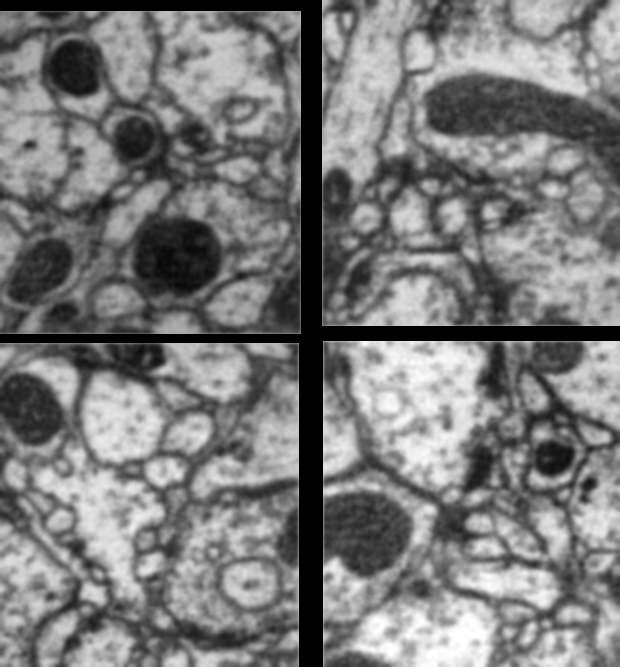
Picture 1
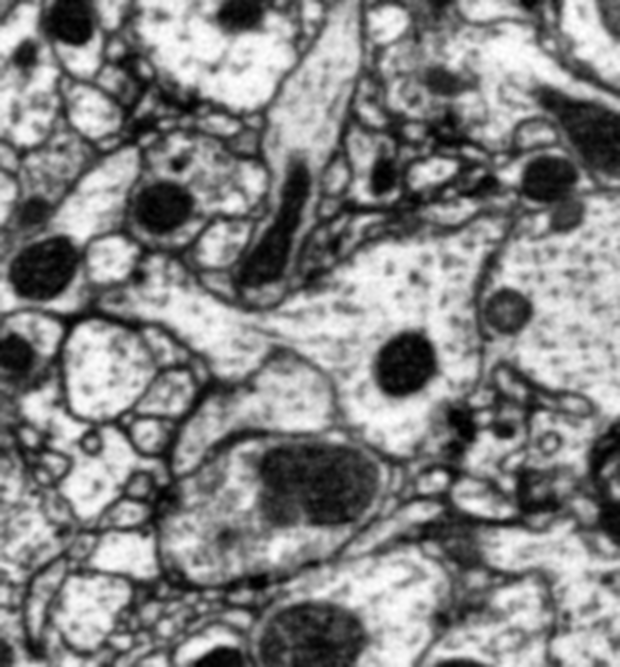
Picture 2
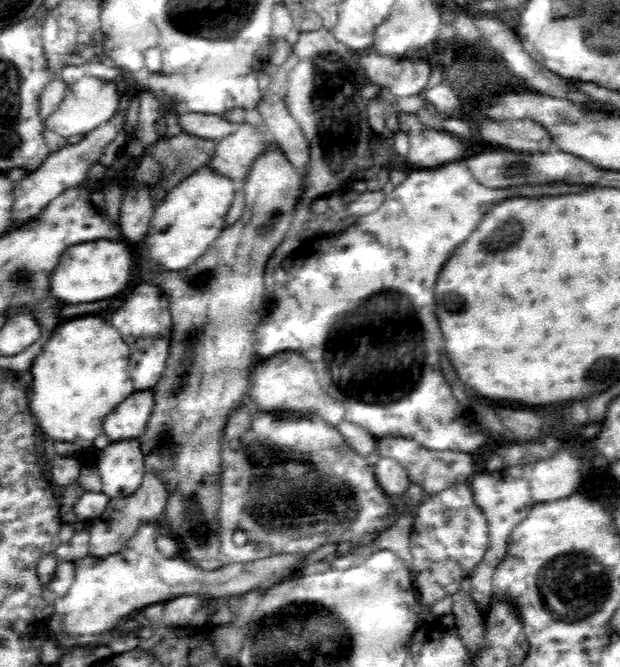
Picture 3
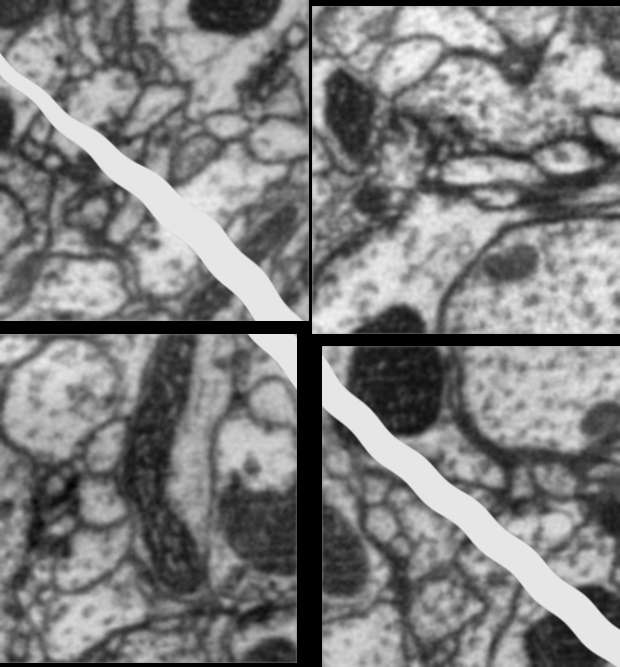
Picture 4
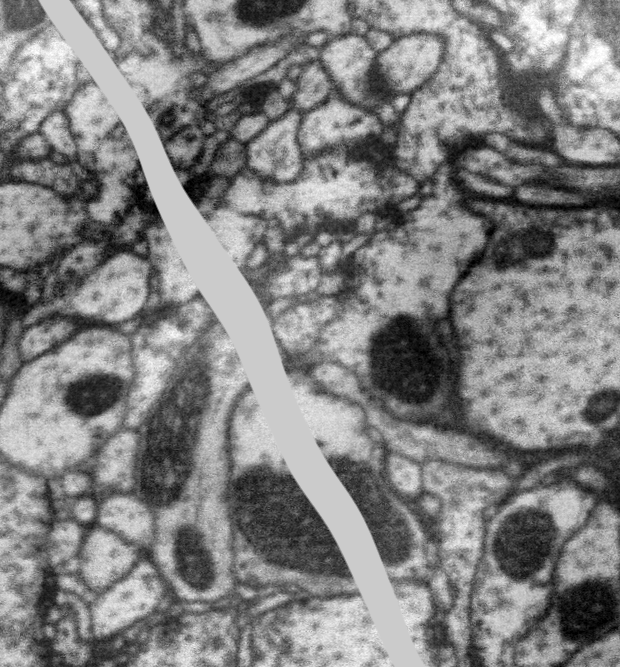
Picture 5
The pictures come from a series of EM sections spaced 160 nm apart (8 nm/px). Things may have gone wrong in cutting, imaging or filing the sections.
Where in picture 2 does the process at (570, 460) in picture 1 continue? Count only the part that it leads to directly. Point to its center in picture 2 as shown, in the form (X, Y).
(481, 458)

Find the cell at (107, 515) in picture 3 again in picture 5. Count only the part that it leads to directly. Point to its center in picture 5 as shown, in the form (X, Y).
(106, 556)

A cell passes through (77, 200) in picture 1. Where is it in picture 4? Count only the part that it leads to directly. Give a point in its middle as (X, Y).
(94, 107)

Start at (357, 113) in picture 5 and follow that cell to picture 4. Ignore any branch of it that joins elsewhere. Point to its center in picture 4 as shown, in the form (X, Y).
(274, 140)

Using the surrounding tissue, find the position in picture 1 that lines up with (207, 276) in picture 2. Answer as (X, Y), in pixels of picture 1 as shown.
(222, 327)

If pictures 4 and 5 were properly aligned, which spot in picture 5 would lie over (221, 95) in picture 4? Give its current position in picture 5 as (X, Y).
(249, 97)

